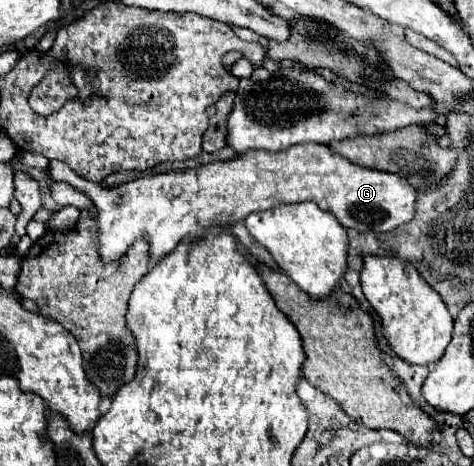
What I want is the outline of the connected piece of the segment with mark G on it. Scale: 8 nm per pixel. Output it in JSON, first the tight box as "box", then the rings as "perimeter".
{"box":[50,143,416,263],"perimeter":[[[302,143],[280,153],[250,149],[230,161],[214,161],[184,171],[152,173],[116,189],[104,189],[94,181],[70,171],[62,161],[50,161],[52,179],[86,193],[96,209],[100,223],[100,257],[104,263],[118,261],[134,239],[146,235],[152,241],[150,255],[162,259],[186,235],[202,237],[204,229],[220,223],[234,223],[254,211],[266,211],[278,205],[312,201],[320,209],[330,211],[346,229],[360,233],[392,231],[414,217],[416,191],[406,179],[354,165],[328,145]]]}

